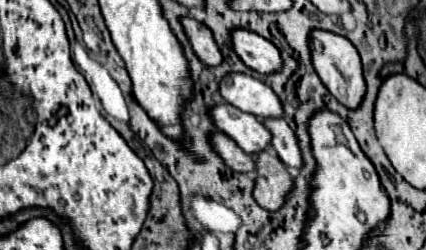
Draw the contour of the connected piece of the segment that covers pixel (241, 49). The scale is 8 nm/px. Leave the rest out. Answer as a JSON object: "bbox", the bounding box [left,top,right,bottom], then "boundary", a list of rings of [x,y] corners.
{"bbox":[233,31,283,75],"boundary":[[[233,31],[233,49],[241,61],[257,73],[271,75],[283,69],[283,57],[279,49],[253,31]]]}

